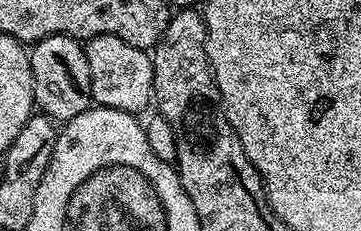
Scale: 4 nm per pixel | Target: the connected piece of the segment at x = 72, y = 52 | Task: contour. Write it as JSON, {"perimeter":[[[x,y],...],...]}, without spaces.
{"perimeter":[[[51,34],[34,43],[29,50],[33,72],[35,105],[48,118],[66,124],[73,116],[81,116],[92,105],[89,60],[84,43],[67,34]]]}

